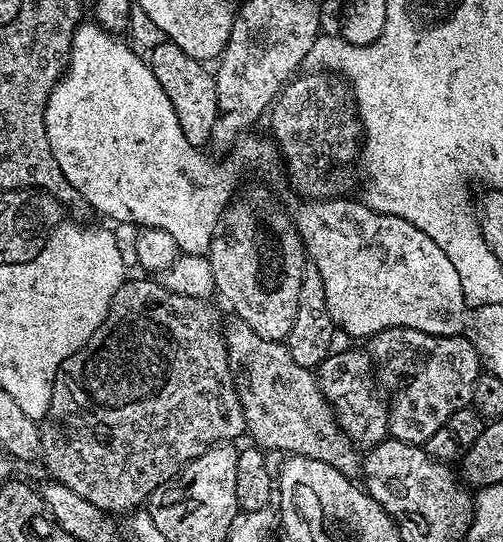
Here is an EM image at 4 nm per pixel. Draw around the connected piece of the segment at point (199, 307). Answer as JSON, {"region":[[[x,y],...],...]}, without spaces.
{"region":[[[129,278],[120,286],[118,293],[114,293],[110,309],[100,328],[94,333],[94,337],[90,337],[90,341],[86,341],[82,349],[66,357],[66,361],[62,361],[56,380],[52,382],[50,409],[43,419],[39,420],[42,441],[40,453],[42,463],[48,466],[48,471],[52,474],[49,476],[55,482],[66,485],[66,489],[74,489],[78,497],[86,497],[90,505],[98,505],[98,509],[109,513],[117,513],[116,511],[131,513],[143,508],[155,491],[171,484],[189,463],[193,463],[202,453],[206,453],[206,449],[231,444],[236,441],[232,439],[238,438],[240,434],[243,436],[246,431],[242,405],[236,392],[236,381],[232,367],[228,363],[228,347],[224,344],[223,334],[219,330],[215,331],[215,327],[219,328],[221,323],[215,309],[210,305],[211,302],[208,299],[195,299],[174,293],[155,278],[142,278],[146,279]]]}

